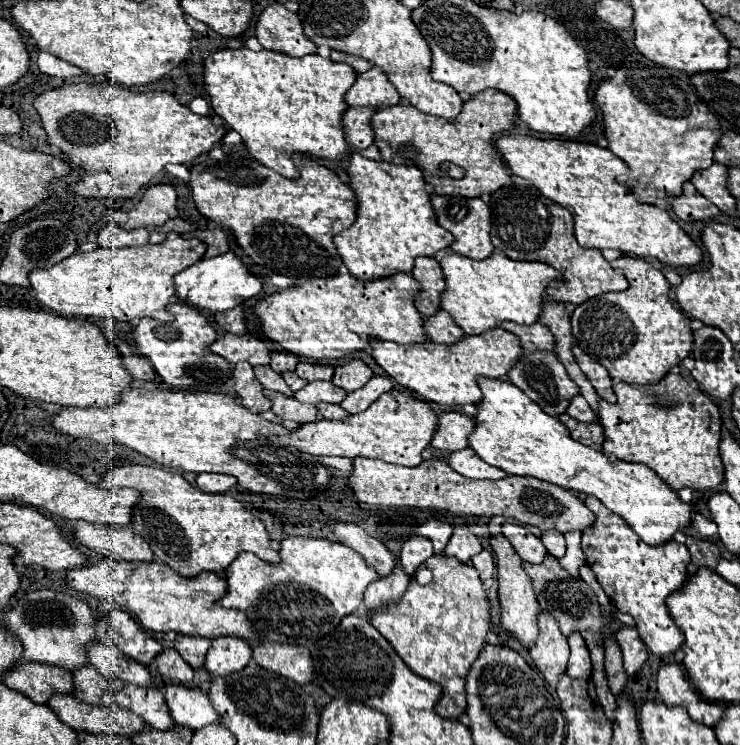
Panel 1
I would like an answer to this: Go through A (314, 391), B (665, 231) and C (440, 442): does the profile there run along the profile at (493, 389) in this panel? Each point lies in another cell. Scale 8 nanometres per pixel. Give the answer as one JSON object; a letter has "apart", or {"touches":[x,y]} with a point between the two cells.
{"A":"apart","B":"apart","C":{"touches":[472,432]}}

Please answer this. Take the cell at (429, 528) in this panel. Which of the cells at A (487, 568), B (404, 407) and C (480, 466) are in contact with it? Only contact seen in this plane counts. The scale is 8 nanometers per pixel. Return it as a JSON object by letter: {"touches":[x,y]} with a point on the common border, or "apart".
{"A":"apart","B":"apart","C":"apart"}

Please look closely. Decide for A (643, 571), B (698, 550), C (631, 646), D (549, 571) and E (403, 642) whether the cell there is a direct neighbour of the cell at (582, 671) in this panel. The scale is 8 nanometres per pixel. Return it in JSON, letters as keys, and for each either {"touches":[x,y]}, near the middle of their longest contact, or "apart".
{"A":"apart","B":"apart","C":"apart","D":{"touches":[586,647]},"E":"apart"}

